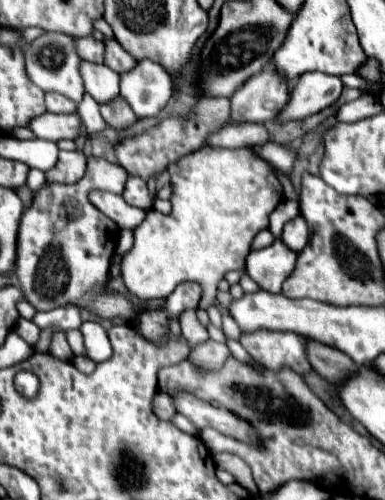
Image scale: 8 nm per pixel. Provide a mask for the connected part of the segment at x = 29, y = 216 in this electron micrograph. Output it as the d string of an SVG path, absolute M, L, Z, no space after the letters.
M90 157L88 159L88 169L86 175L74 183L74 185L44 185L36 199L32 201L32 207L22 215L22 223L18 229L18 251L16 251L16 277L18 285L24 293L24 299L36 309L36 311L50 311L62 305L76 305L78 309L86 309L96 317L102 319L120 319L129 320L135 315L133 309L130 309L130 299L124 293L118 291L108 291L108 271L110 271L110 261L114 257L116 245L118 245L118 235L120 229L104 217L104 213L98 213L88 201L88 193L92 189L102 189L110 191L116 195L122 195L124 185L126 185L128 173L124 167L110 163L100 157Z

